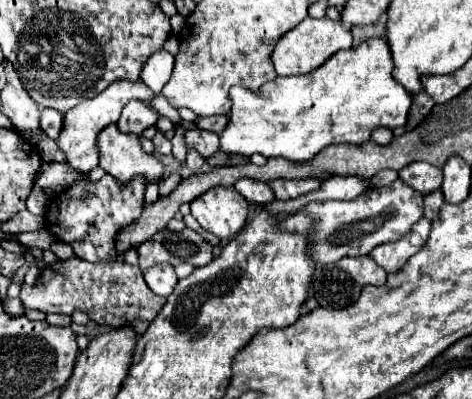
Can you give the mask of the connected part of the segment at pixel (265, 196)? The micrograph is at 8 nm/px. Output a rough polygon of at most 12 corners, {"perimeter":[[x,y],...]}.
{"perimeter":[[240,179],[236,191],[250,203],[274,201],[274,191],[264,181]]}

